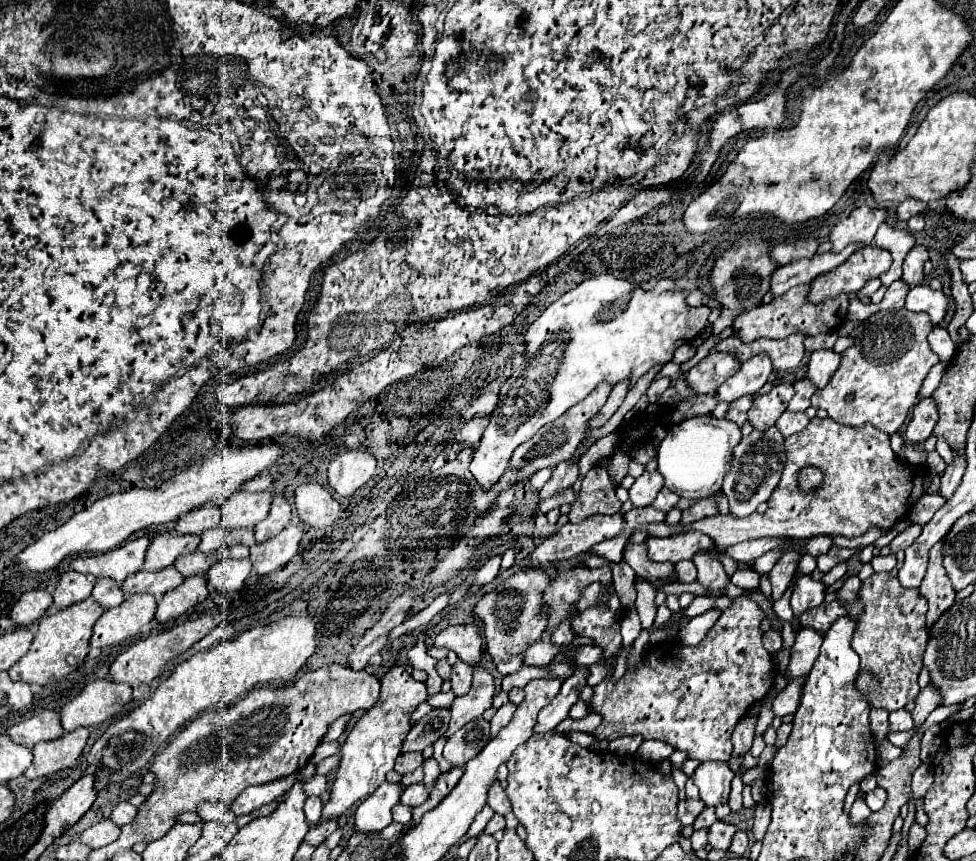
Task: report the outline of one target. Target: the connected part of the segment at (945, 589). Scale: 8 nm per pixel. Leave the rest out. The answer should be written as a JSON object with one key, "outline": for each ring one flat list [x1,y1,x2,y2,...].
{"outline":[[945,539,937,541,931,547,929,569,919,587,921,595,929,601,927,627,931,627,937,621,937,617,955,603,955,591,953,591,949,575,945,573,945,567,943,567,943,545,945,545]]}

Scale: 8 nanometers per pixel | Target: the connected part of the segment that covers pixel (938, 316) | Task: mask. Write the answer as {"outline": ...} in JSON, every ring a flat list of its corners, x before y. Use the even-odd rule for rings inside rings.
{"outline":[[917,285,907,295,907,309,925,311,931,315,931,323,937,325,947,311,947,297,943,291,933,291,929,285]]}

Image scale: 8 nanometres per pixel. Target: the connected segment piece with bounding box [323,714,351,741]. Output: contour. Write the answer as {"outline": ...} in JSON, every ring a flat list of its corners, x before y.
{"outline":[[351,714,340,717,337,721,333,722,329,727,323,740,334,741,337,740,345,731,345,725,350,720]]}

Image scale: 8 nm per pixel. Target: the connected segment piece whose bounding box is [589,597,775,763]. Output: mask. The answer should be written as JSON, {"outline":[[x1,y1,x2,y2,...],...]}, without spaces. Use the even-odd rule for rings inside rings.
{"outline":[[747,597,733,599,733,605,721,613,707,637,695,647,683,647,679,641,667,641,649,647,643,655,641,667,631,675,623,675,619,681,613,681,607,675,597,687,593,687,595,697,591,699,591,709,603,715,601,725,595,729,597,739,613,741,621,735,641,735,643,739,657,739,673,749,685,751,689,759,699,763,703,761,729,761,731,757,731,733,739,719,747,713,749,705,761,701,771,689,775,673,771,663,771,653,763,647,761,619,765,613,759,605]]}

